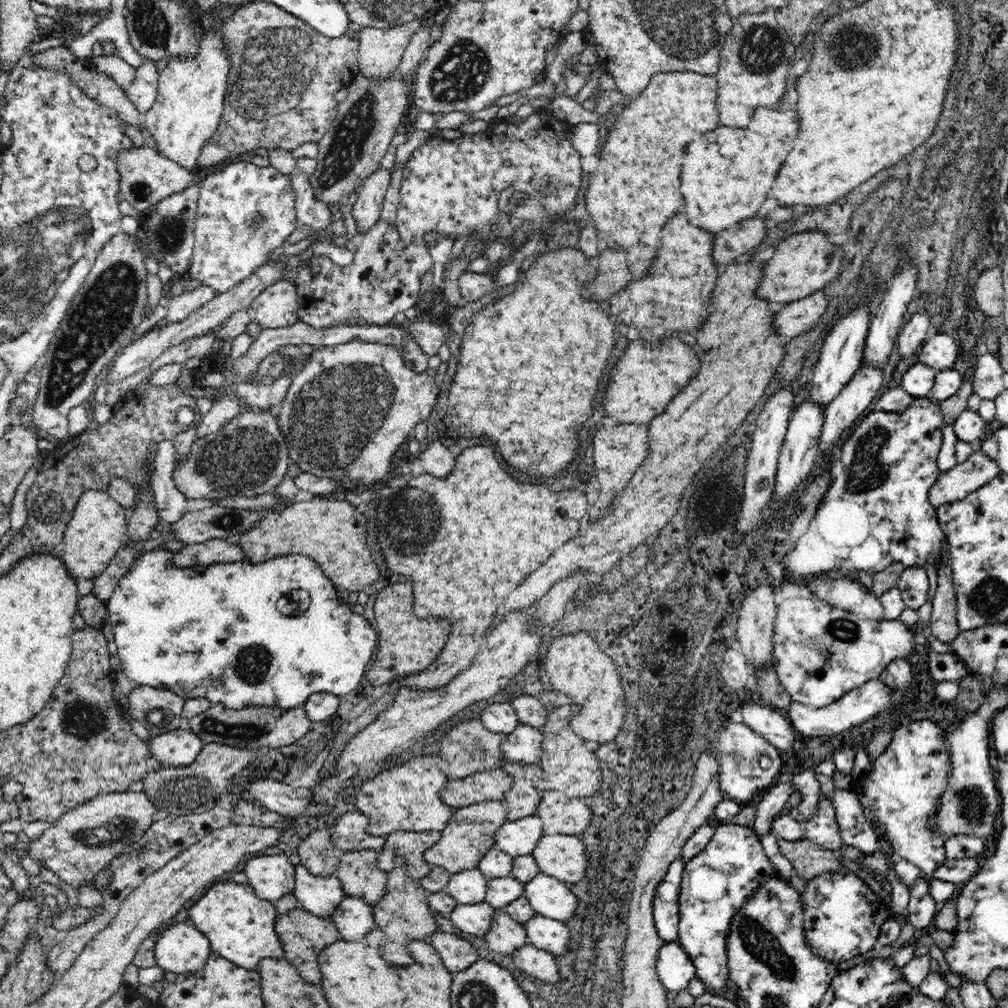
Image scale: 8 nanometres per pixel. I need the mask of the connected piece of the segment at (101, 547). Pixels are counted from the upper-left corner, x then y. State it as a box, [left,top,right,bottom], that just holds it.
[60,491,127,580]

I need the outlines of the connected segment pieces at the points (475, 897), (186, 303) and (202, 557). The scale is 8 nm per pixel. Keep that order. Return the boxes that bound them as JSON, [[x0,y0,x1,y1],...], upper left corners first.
[[445,869,488,904],[159,286,217,327],[172,539,244,567]]

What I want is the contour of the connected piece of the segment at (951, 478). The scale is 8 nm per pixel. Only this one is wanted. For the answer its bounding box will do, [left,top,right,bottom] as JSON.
[929,448,1000,508]

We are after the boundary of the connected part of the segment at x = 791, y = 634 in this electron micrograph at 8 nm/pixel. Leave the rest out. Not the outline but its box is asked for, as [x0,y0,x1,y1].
[772,594,917,708]

